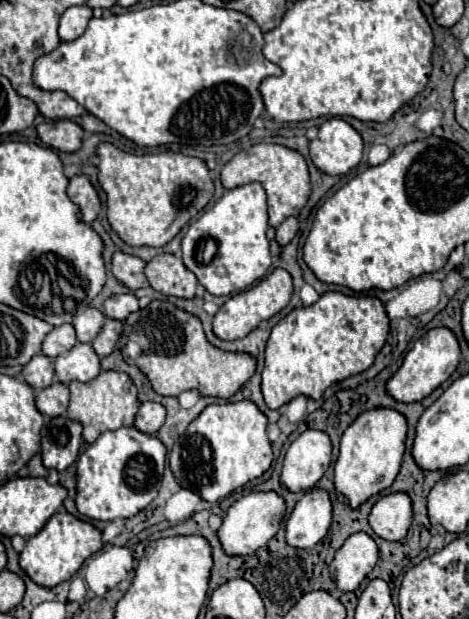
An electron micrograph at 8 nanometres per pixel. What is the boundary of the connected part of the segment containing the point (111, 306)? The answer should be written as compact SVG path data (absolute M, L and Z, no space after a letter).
M131 292L111 296L111 298L105 300L105 306L103 306L105 316L115 318L115 320L125 320L131 312L137 312L137 310L139 310L139 300Z

